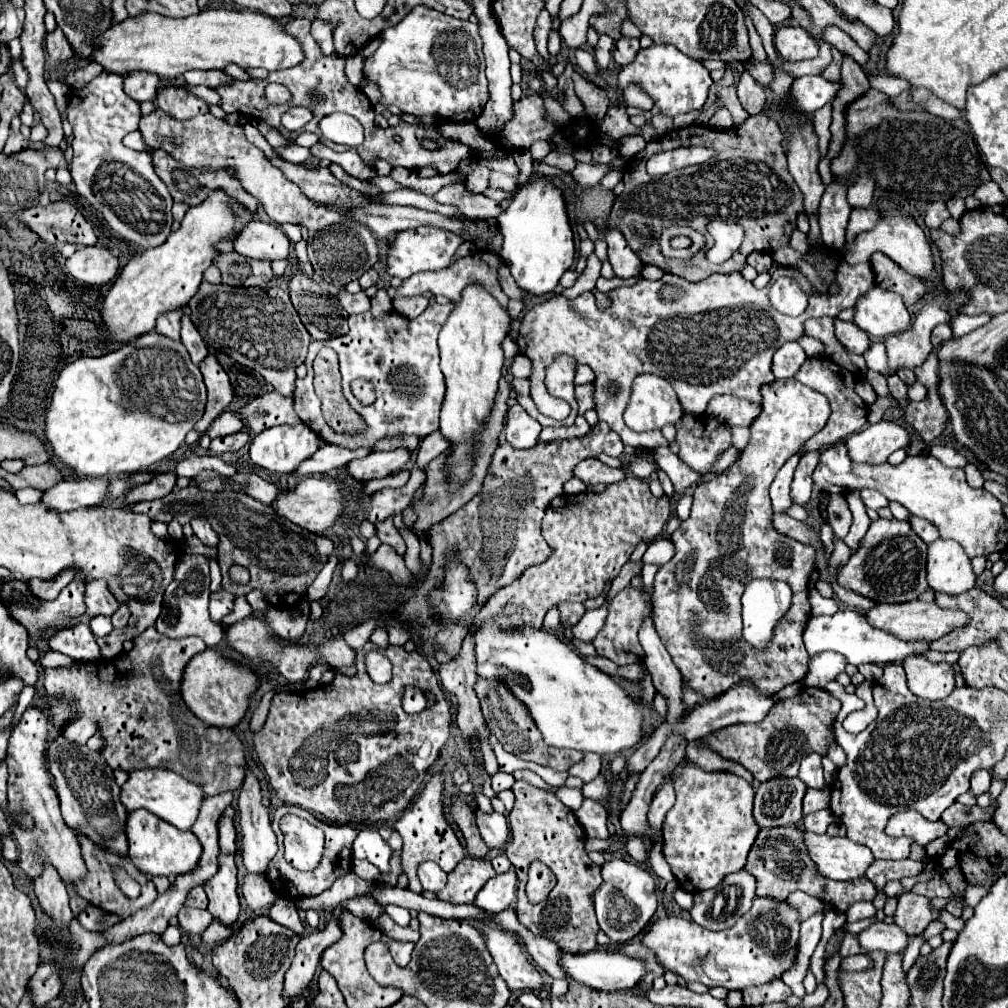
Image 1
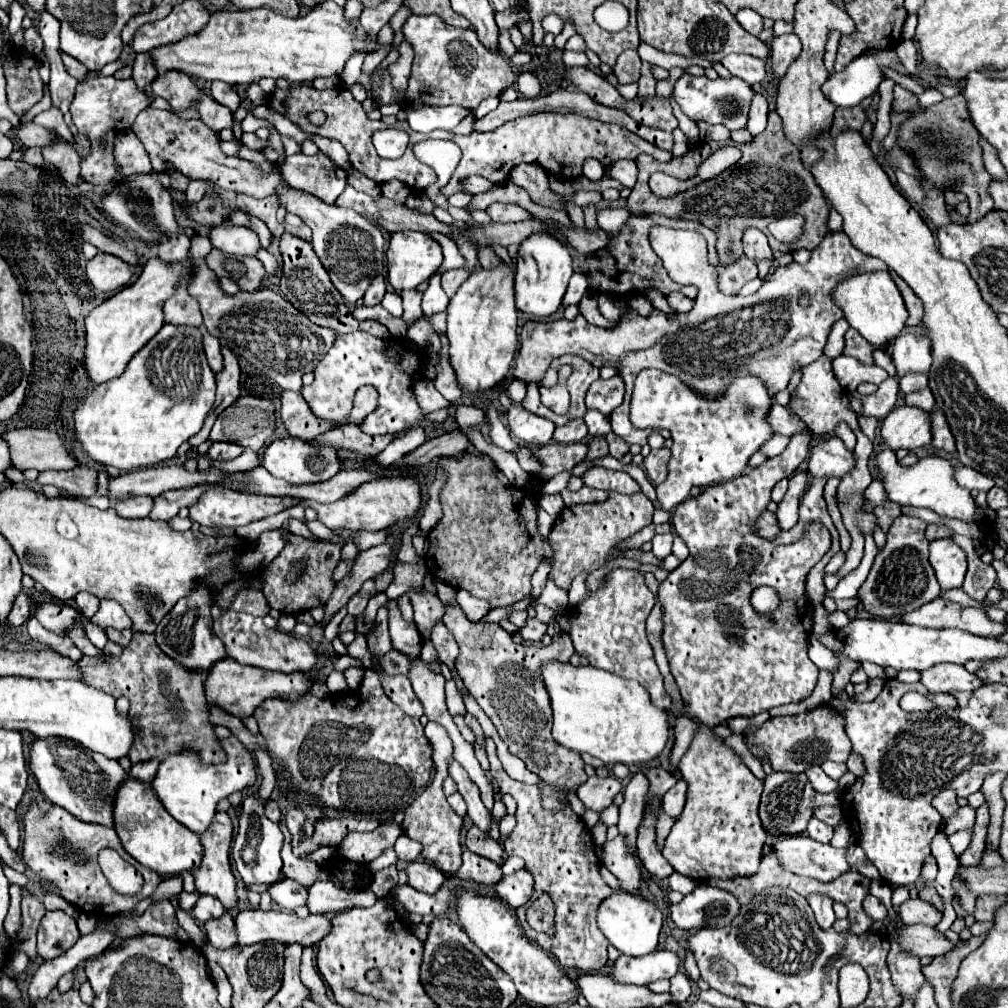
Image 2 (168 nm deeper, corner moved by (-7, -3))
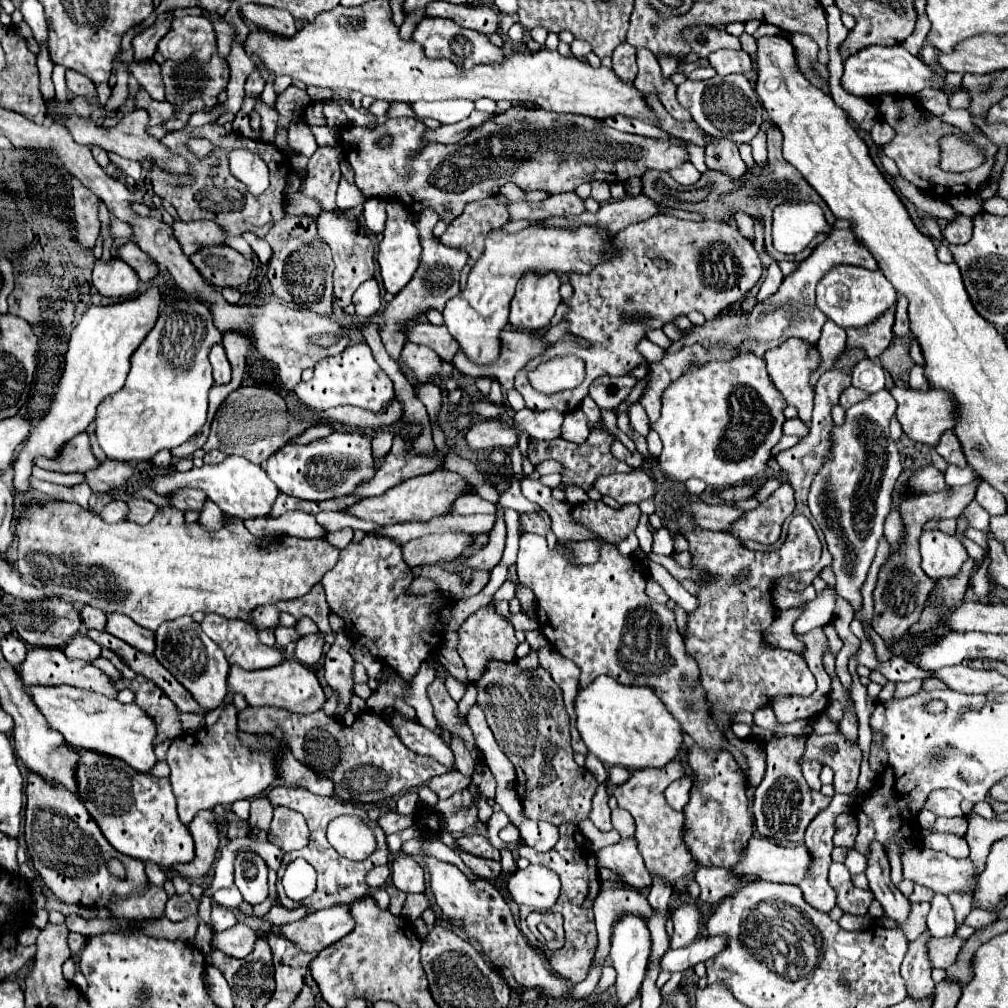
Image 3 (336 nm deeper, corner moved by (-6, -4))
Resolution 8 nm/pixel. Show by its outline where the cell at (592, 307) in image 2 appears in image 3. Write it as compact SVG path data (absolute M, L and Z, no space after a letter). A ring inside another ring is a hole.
M643 339L643 341L641 341L641 345L639 345L639 349L641 349L641 353L645 355L645 359L647 359L647 361L651 361L651 363L655 363L655 361L663 359L663 353L665 353L661 347L653 345L649 339Z

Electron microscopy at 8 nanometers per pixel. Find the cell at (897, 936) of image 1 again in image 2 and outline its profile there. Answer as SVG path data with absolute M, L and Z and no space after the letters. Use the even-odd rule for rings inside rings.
M914 924L914 926L904 926L904 928L896 928L894 940L900 942L900 946L904 946L904 950L908 950L908 954L912 956L940 956L946 954L954 948L952 942L946 940L944 934L938 934L934 928L924 926L924 924Z

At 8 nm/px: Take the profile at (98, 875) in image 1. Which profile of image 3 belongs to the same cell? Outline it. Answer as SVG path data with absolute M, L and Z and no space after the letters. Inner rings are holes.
M29 771L27 775L27 809L25 809L25 841L45 887L63 903L77 903L85 907L105 907L109 899L143 891L147 885L143 861L121 855L103 837L101 829L87 813L85 805L71 795L61 783L47 783L41 775ZM119 859L127 869L127 879L117 879L109 873L107 861Z

